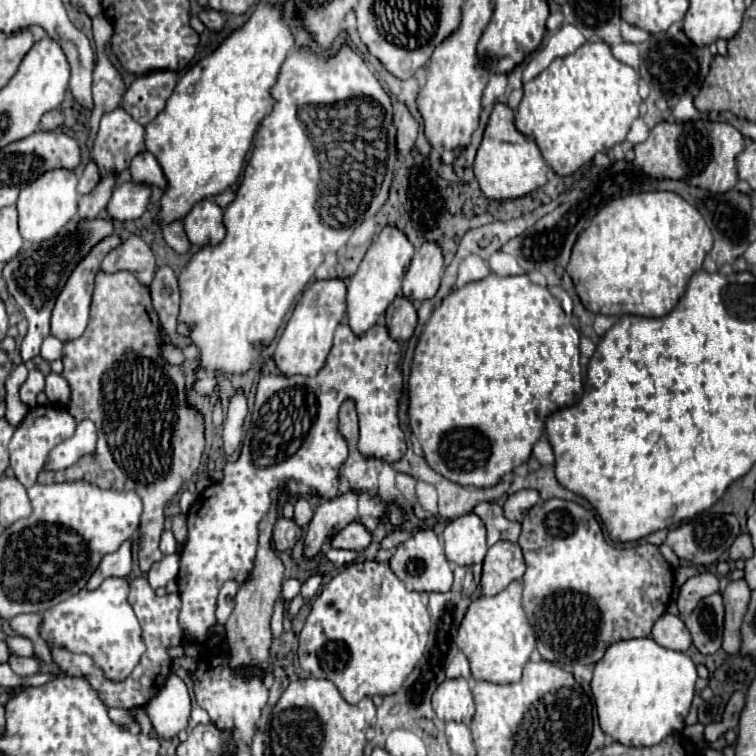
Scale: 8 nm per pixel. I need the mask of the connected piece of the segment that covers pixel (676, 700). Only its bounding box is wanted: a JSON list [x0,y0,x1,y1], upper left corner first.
[591,637,697,747]

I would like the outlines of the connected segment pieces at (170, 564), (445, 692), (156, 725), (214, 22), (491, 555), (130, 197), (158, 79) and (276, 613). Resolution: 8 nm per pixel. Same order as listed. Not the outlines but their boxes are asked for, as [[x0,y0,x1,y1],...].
[[147,553,179,589],[433,677,475,725],[145,673,191,739],[199,9,225,29],[481,541,525,595],[107,183,151,221],[123,71,177,125],[271,599,285,638]]

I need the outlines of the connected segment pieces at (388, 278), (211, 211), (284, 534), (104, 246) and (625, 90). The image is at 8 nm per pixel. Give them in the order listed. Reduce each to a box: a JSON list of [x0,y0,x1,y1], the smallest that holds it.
[[347,225,415,335],[183,199,225,247],[273,517,301,551],[51,235,121,343],[515,41,639,175]]

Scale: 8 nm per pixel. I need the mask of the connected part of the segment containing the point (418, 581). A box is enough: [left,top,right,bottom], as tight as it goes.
[391,529,453,591]

